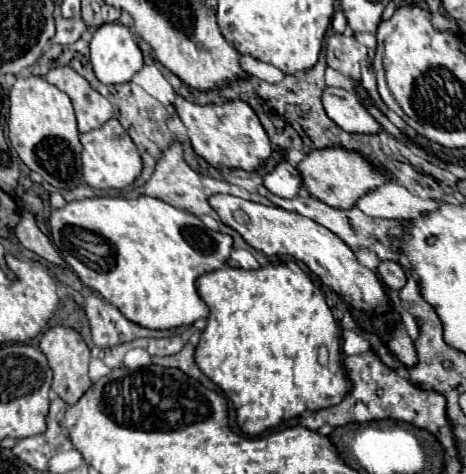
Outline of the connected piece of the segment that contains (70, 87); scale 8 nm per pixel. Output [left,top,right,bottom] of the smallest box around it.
[46,66,114,132]

